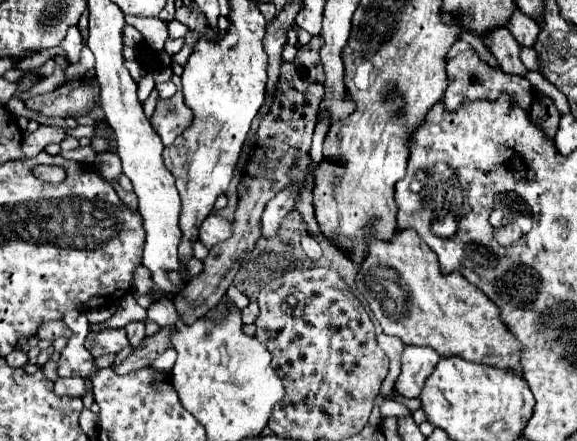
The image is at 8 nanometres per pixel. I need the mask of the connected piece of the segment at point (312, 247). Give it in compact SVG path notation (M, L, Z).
M308 235L302 237L302 249L304 249L304 253L306 253L310 259L320 259L320 257L322 257L320 245L316 243L316 239L312 239L312 237L308 237Z

